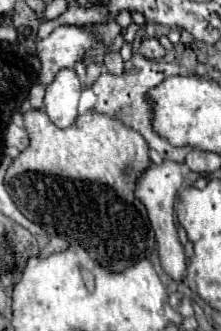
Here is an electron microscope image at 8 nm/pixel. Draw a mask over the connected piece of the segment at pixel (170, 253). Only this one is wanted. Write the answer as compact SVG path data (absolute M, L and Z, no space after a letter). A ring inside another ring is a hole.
M162 162L162 166L150 164L150 168L140 176L140 180L136 184L136 198L146 206L150 224L156 232L160 264L162 264L164 272L176 282L184 282L186 268L188 268L184 246L180 244L178 232L174 226L174 200L176 200L176 192L180 188L180 184L182 184L182 166L176 162Z

